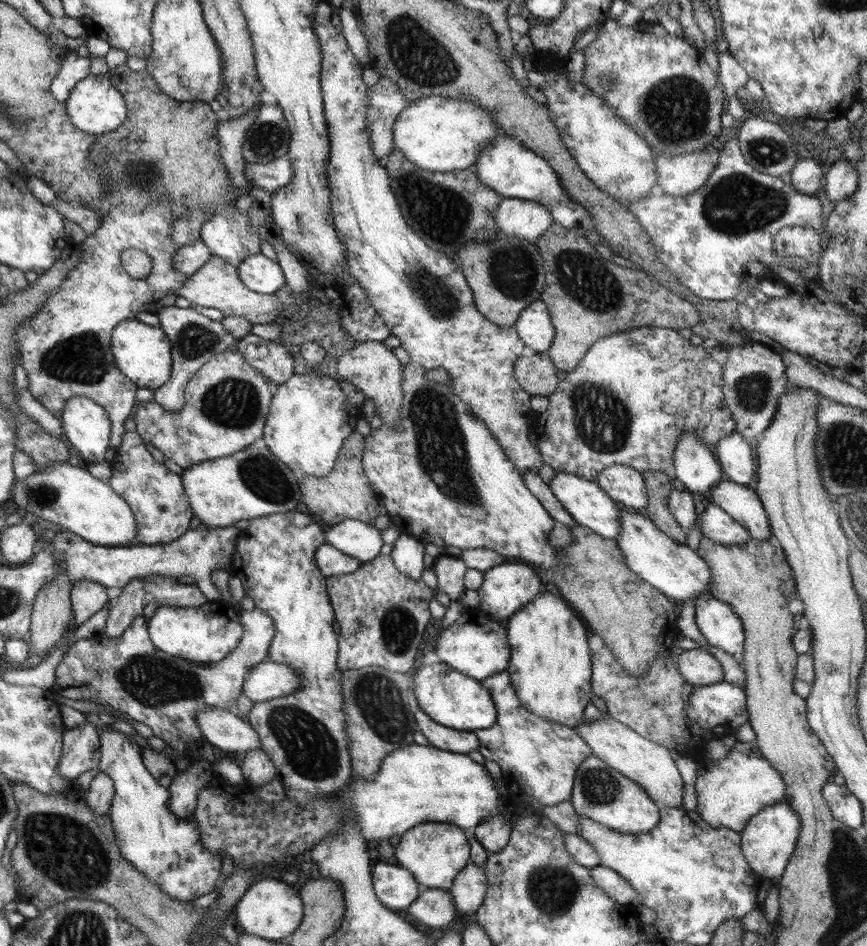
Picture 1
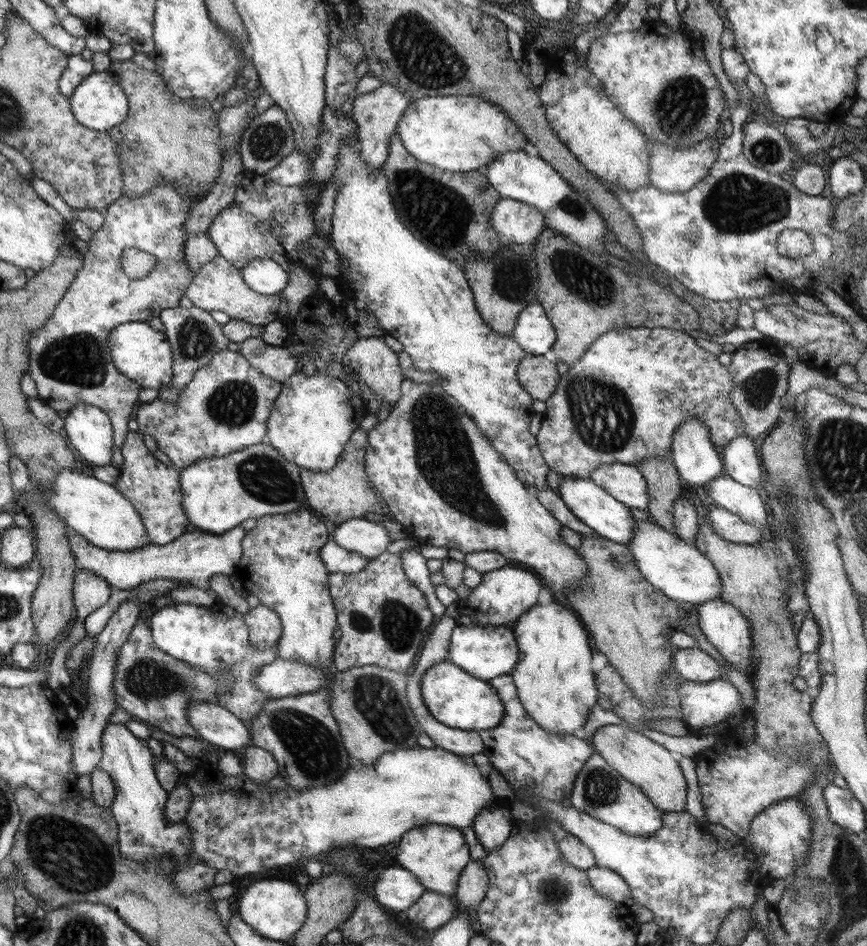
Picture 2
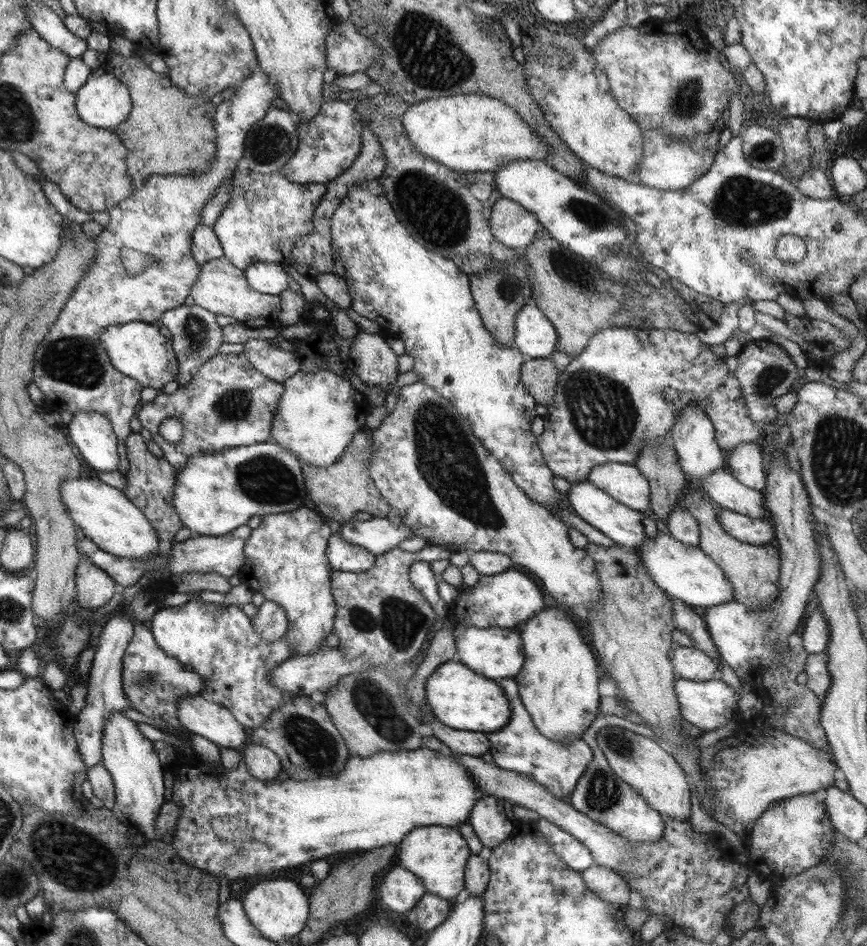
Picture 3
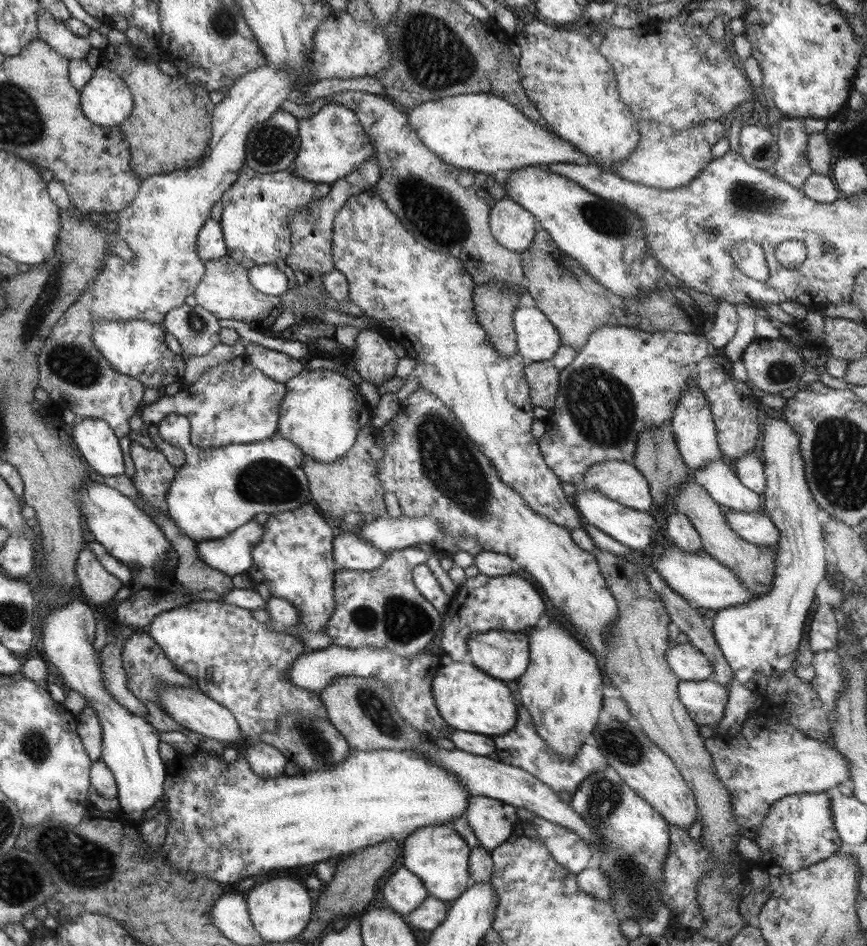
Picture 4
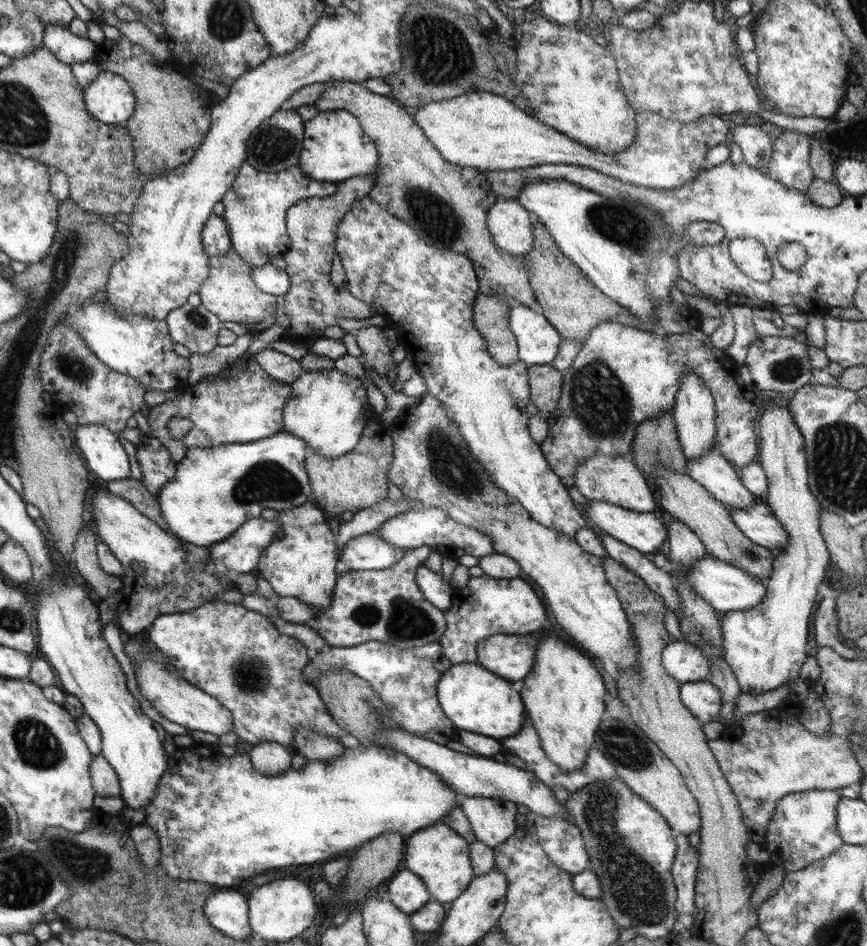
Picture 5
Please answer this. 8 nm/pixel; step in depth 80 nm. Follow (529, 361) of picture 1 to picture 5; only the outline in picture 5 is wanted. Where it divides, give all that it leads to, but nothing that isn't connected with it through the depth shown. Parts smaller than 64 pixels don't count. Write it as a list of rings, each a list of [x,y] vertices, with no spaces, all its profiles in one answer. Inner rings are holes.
[[[548,364],[527,369],[531,406],[538,407],[546,415],[556,410],[562,396],[563,373]]]

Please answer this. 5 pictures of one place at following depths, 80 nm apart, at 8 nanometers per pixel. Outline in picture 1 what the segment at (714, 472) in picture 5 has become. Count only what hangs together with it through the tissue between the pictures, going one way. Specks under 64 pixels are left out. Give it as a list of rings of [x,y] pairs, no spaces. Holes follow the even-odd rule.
[[[723,478],[710,490],[706,501],[717,504],[741,524],[752,539],[767,542],[771,537],[768,515],[754,489]]]

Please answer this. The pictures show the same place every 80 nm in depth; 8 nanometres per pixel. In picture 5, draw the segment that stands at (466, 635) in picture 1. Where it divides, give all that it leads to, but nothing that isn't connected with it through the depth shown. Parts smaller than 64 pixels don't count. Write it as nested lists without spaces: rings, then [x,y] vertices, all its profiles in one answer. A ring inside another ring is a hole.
[[[493,634],[477,642],[477,662],[492,674],[506,680],[522,680],[534,664],[539,637],[534,635]]]

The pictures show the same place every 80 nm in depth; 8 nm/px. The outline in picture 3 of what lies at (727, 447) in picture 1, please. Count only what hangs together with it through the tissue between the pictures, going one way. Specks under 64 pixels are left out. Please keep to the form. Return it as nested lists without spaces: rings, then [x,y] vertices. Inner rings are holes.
[[[742,443],[726,453],[728,472],[744,486],[762,491],[767,485],[762,450],[756,443]]]

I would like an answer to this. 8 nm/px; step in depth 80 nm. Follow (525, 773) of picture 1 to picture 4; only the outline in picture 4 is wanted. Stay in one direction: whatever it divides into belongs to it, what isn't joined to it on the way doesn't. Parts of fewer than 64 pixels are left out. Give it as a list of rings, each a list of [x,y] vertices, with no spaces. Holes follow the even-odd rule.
[[[512,684],[507,685],[514,695],[516,704],[518,704],[517,721],[511,731],[493,737],[498,761],[525,770],[528,774],[535,776],[559,794],[562,792],[575,793],[580,783],[587,776],[608,765],[603,752],[597,746],[586,743],[579,748],[573,759],[567,759],[559,754],[554,754],[549,749],[548,743],[537,733],[531,714],[526,710],[525,706],[521,705],[516,688],[512,688]]]

